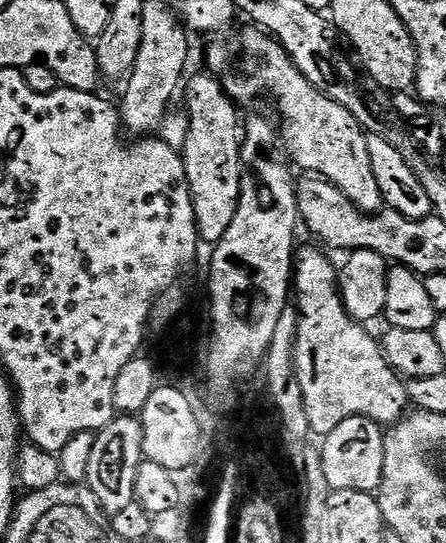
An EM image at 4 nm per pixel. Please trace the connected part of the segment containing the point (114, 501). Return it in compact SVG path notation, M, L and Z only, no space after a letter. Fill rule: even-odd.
M134 414L119 415L109 426L95 435L85 483L92 490L92 494L96 494L107 517L113 518L116 514L120 514L120 510L125 510L127 506L135 503L136 470L144 459L143 446L142 421Z

